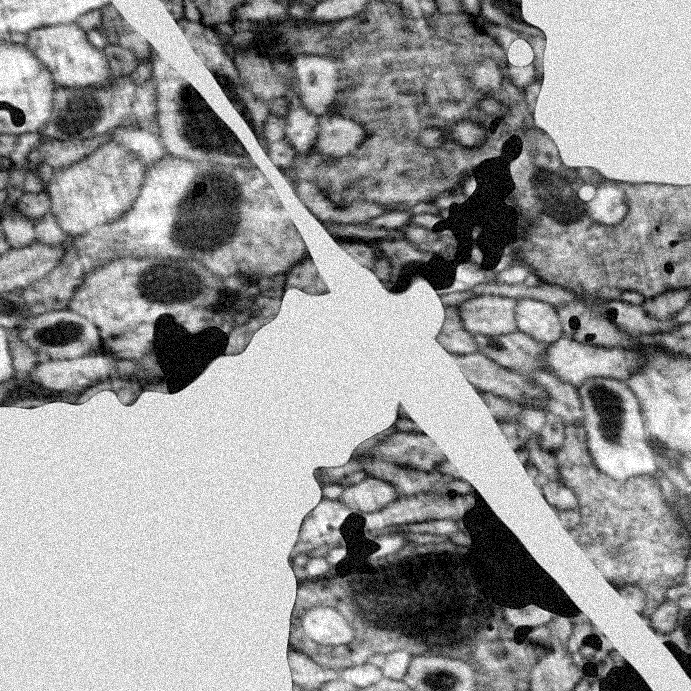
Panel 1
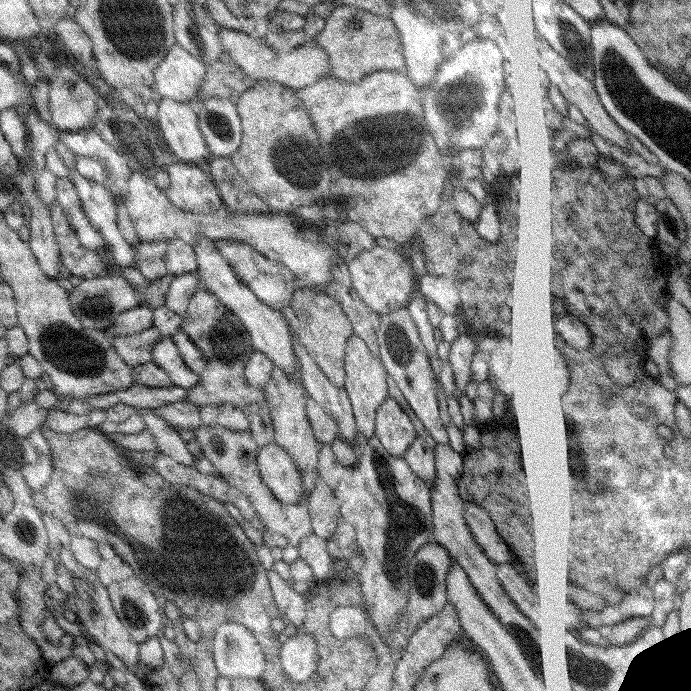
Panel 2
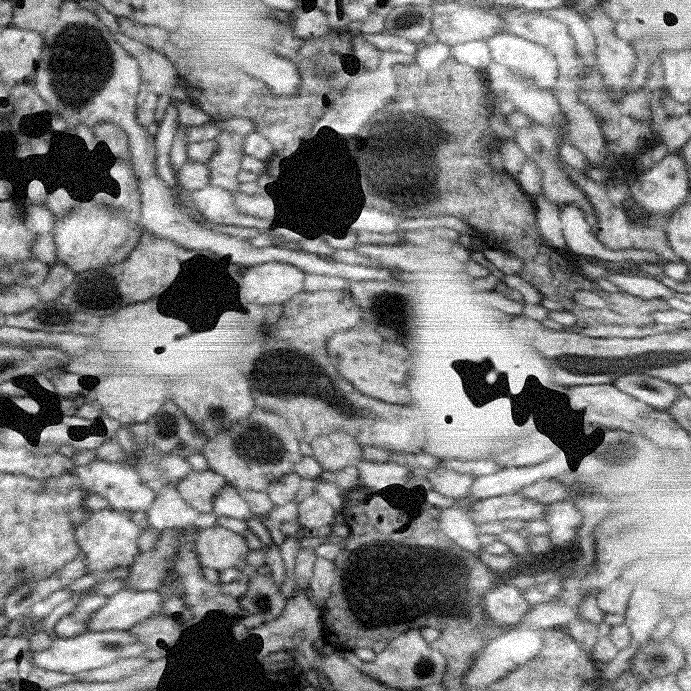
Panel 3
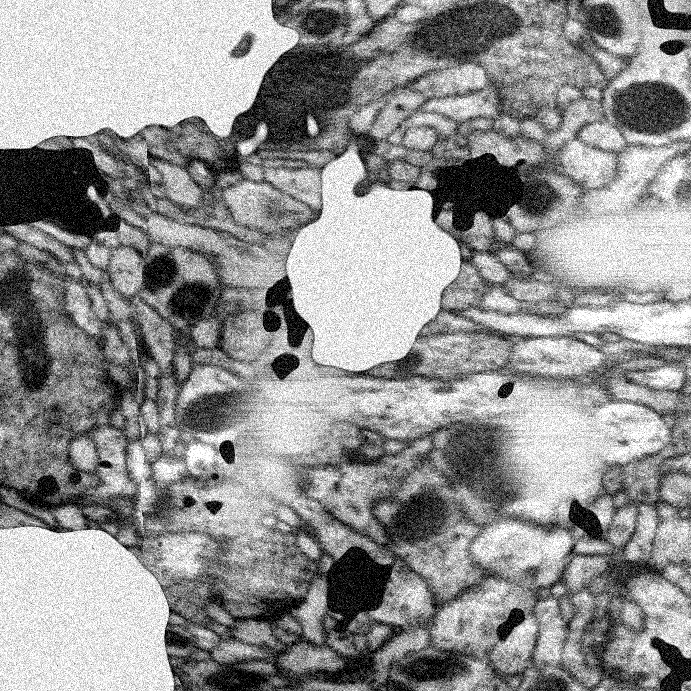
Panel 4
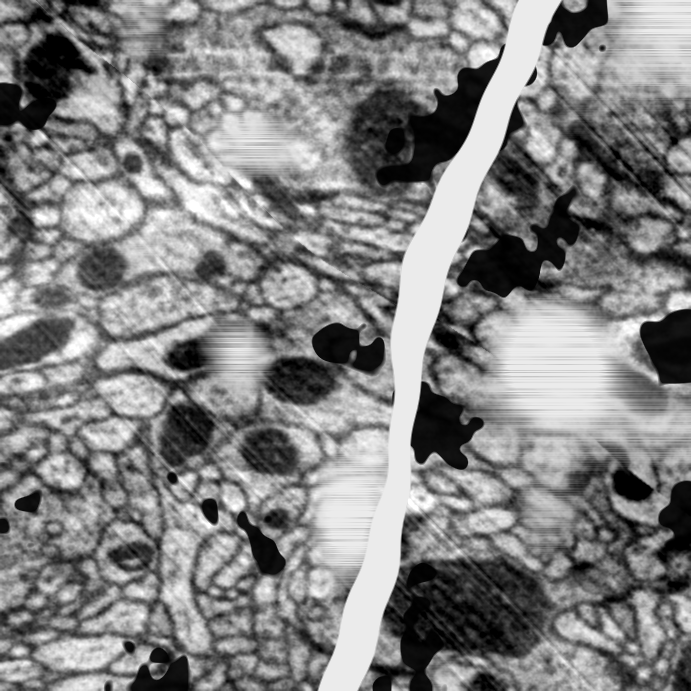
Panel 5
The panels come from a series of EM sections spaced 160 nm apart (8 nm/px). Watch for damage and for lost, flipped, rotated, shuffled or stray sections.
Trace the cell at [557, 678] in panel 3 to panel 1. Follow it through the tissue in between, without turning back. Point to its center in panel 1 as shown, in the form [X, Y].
[443, 599]

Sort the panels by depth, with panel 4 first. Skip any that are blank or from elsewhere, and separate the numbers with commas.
4, 2, 1, 5, 3

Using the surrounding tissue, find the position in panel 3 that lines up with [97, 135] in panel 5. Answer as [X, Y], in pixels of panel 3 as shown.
[117, 127]

